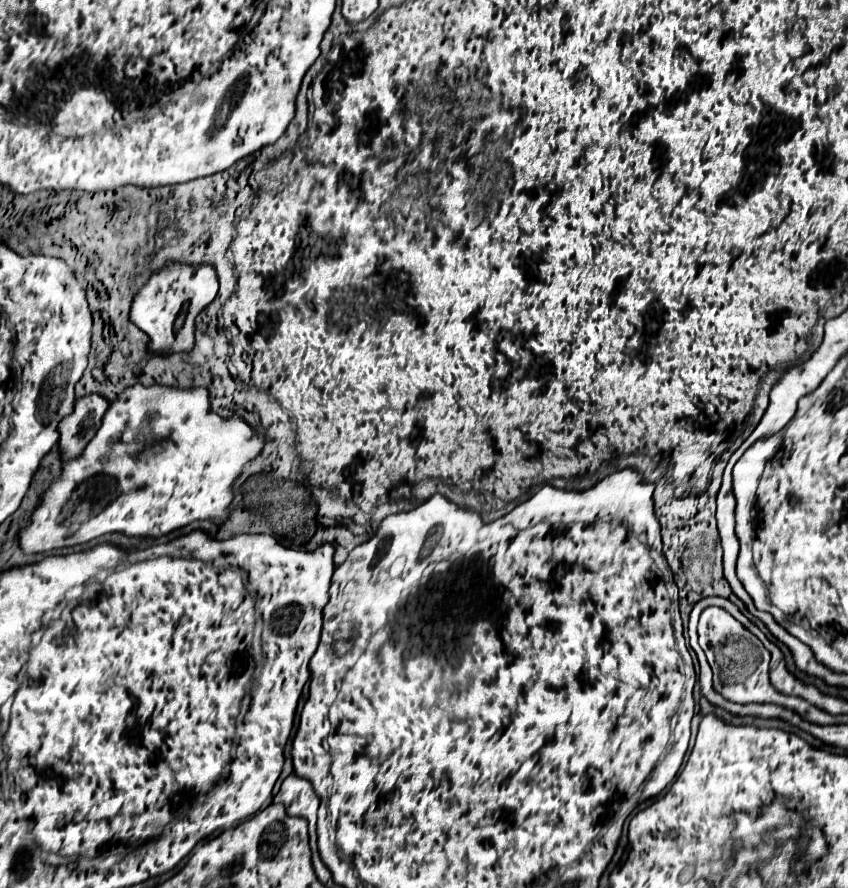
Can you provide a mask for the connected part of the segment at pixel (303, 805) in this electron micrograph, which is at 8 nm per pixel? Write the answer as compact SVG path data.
M290 774L282 782L280 792L274 796L274 802L284 804L288 816L302 816L308 820L308 828L316 828L318 796L314 794L312 784L306 778Z

